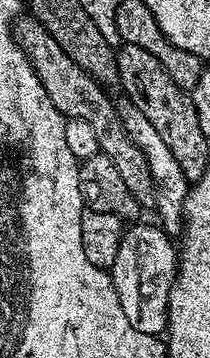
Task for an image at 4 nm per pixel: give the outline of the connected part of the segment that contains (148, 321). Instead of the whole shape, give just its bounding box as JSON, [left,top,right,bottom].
[111,222,179,336]

